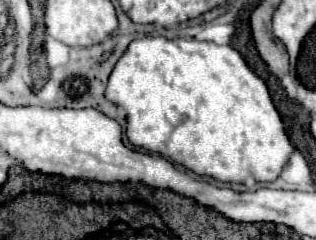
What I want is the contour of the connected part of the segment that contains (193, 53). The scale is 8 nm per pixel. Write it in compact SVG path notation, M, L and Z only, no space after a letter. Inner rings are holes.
M148 36L148 38L138 38L134 40L128 50L124 52L124 56L118 60L116 68L112 70L110 74L110 80L108 80L108 88L106 88L106 98L122 108L126 108L126 120L128 120L128 128L126 128L126 134L128 134L128 140L136 146L142 146L150 152L156 152L156 154L162 154L166 158L172 158L172 162L176 164L182 164L184 168L192 170L194 174L198 176L210 176L218 182L230 182L230 184L242 184L248 180L248 176L252 176L256 182L274 182L284 166L288 164L290 156L296 152L294 144L290 142L288 134L286 134L286 128L284 128L284 122L278 114L278 110L274 108L274 102L270 98L270 92L264 84L264 80L260 76L256 76L246 60L238 54L238 50L234 50L232 46L218 46L214 42L198 42L198 40L186 40L186 38L174 38L174 40L168 40L164 36Z

